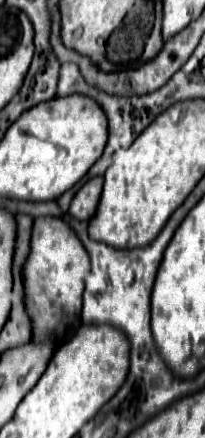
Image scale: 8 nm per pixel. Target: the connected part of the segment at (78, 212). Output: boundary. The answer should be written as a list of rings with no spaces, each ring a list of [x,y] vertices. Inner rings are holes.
[[[98,176],[98,178],[92,178],[88,180],[74,196],[72,204],[70,204],[70,214],[78,220],[90,220],[98,208],[98,202],[100,202],[100,194],[102,194],[102,184],[104,184],[104,178]]]

